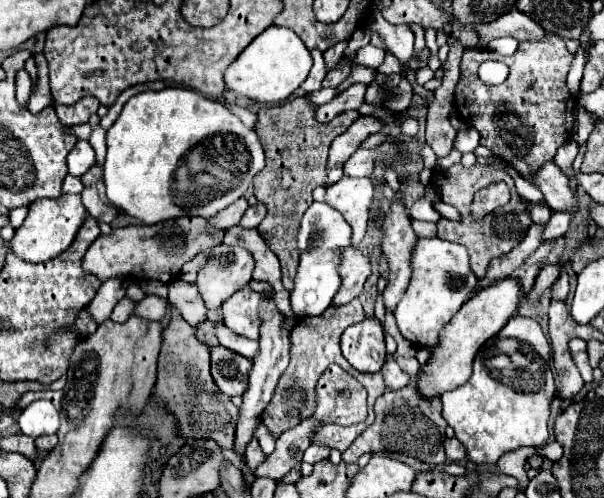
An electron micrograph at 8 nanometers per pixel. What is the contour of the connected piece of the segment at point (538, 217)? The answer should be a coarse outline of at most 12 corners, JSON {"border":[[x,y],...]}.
{"border":[[525,198],[534,223],[545,225],[551,209],[547,205],[539,205]]}

